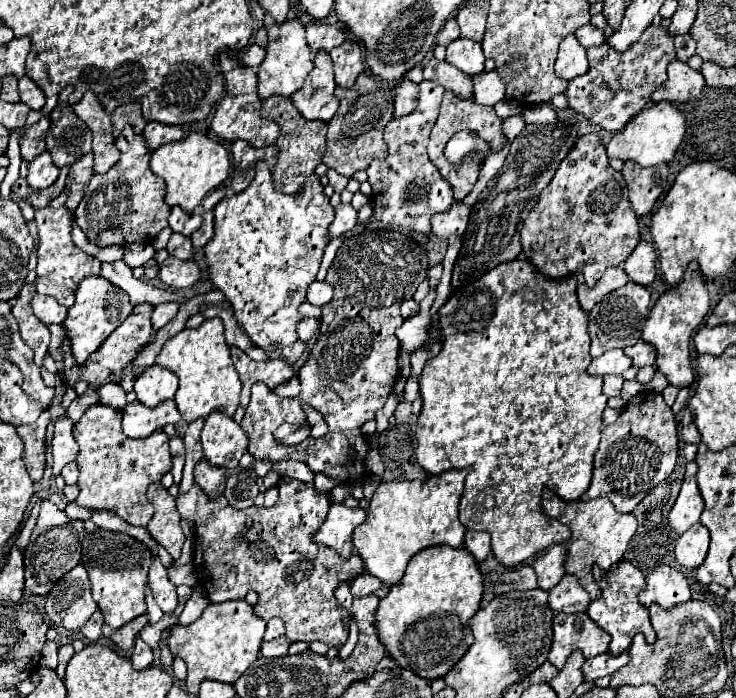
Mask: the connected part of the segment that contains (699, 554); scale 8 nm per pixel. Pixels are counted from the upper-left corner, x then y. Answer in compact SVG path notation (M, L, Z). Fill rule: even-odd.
M703 524L691 526L675 546L675 560L685 568L697 568L703 564L709 550L709 530Z

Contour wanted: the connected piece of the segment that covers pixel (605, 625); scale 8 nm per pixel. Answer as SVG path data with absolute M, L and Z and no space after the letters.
M623 560L623 562L615 564L615 566L611 566L611 568L603 574L603 578L599 580L599 586L601 586L601 590L603 590L603 596L597 598L597 600L593 600L593 602L589 604L587 614L589 614L589 618L591 618L601 630L605 630L607 634L611 634L613 640L611 640L609 652L615 654L615 656L621 654L621 652L625 652L625 650L631 646L635 634L639 634L639 632L645 636L645 640L647 640L649 644L655 644L655 642L657 642L657 634L655 634L655 630L653 630L653 626L651 626L649 610L637 600L639 592L645 590L645 576L641 574L641 570L635 568L631 562L625 562L625 560Z

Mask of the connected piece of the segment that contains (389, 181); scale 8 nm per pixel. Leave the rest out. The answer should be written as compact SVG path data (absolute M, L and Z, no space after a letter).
M423 80L419 84L419 106L407 118L393 118L385 126L385 142L389 146L389 156L383 162L371 162L367 168L369 182L373 186L371 202L375 204L373 218L383 220L393 226L411 228L415 232L431 232L431 216L437 212L447 212L451 208L453 190L445 182L439 170L427 156L429 132L439 116L439 106L443 98L443 86Z

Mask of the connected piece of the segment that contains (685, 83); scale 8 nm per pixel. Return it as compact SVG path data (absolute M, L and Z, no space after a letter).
M673 60L671 66L667 68L667 74L669 74L667 82L659 90L655 90L655 94L651 96L653 102L667 100L673 104L681 104L695 98L705 86L701 72L689 68L689 64L681 60Z

